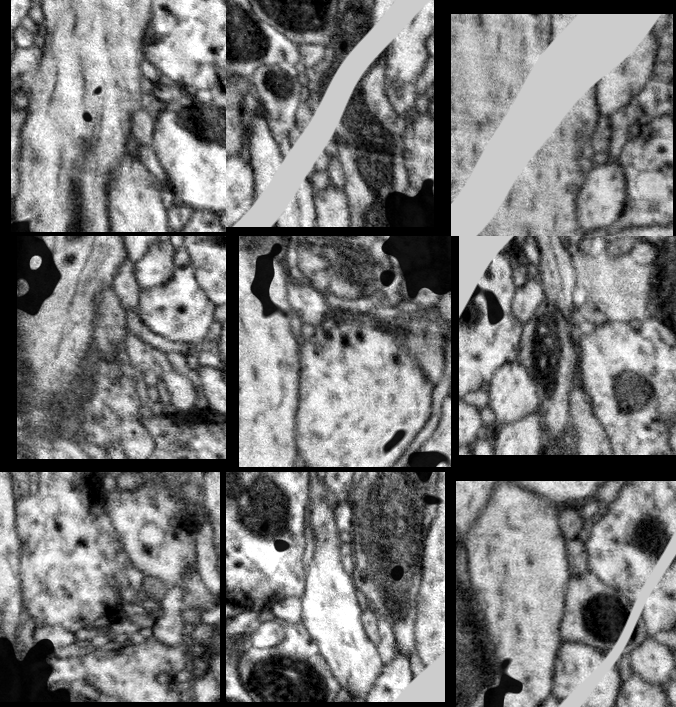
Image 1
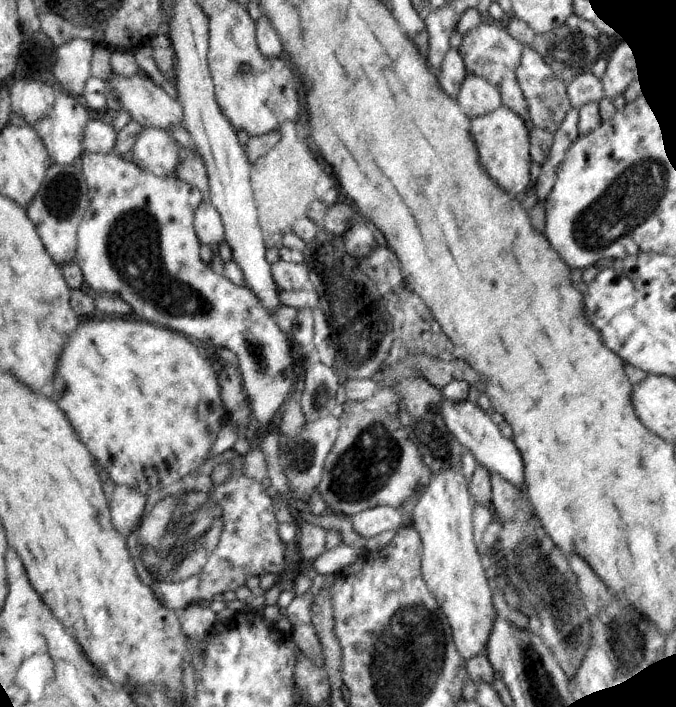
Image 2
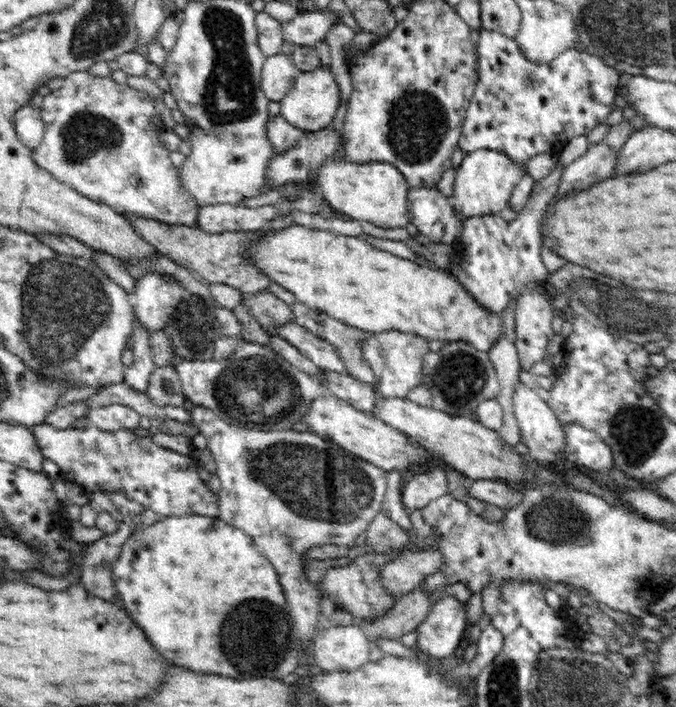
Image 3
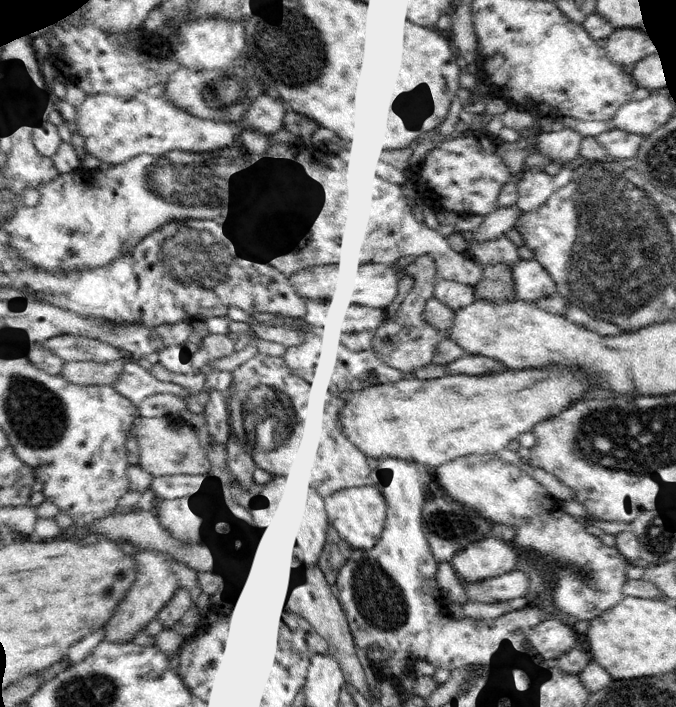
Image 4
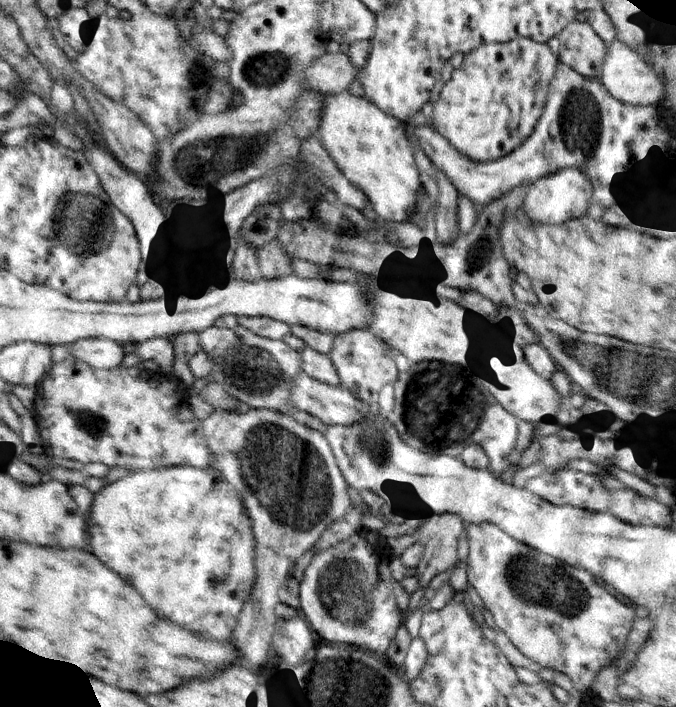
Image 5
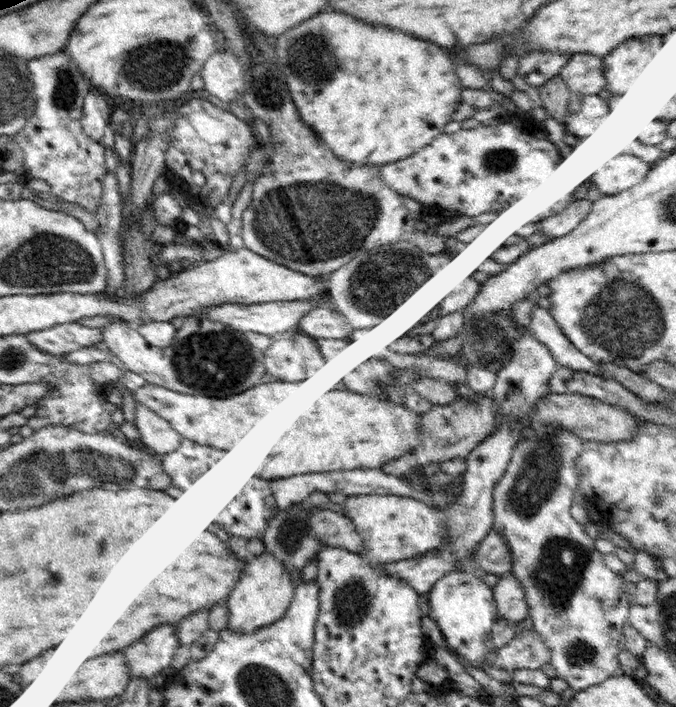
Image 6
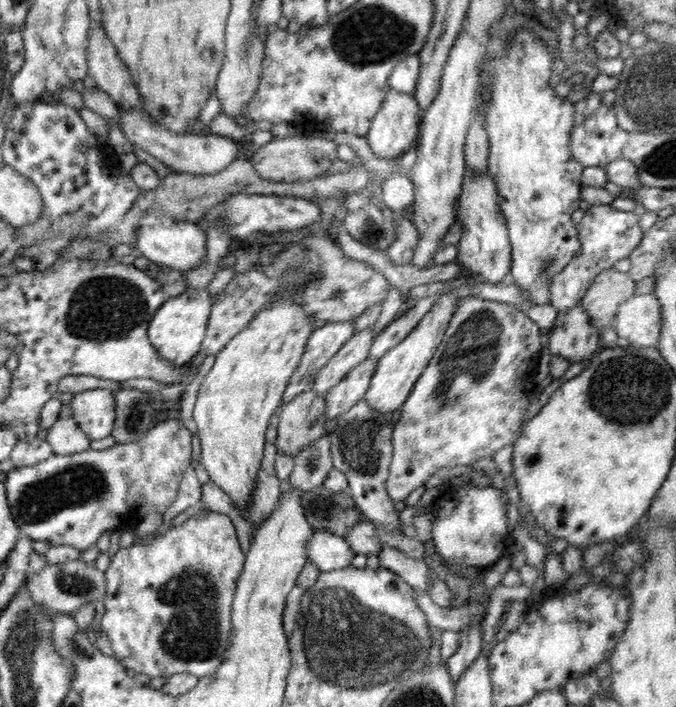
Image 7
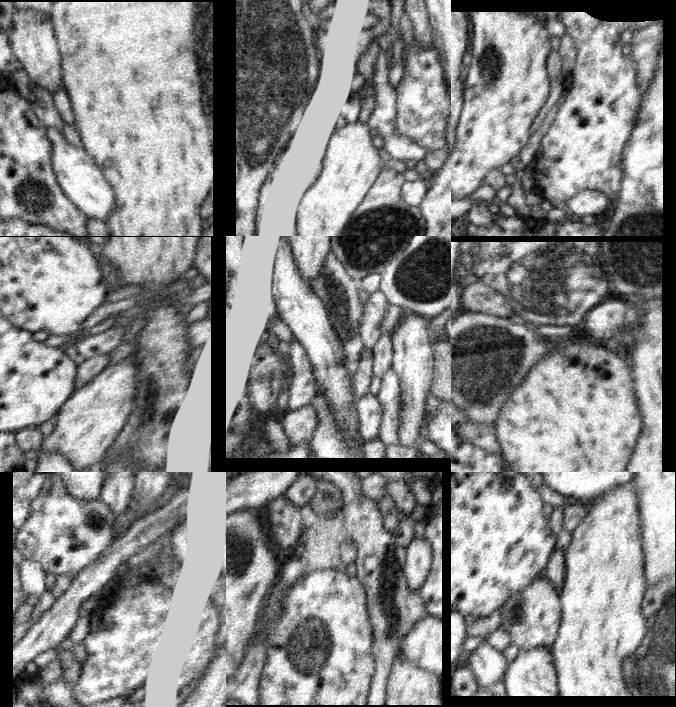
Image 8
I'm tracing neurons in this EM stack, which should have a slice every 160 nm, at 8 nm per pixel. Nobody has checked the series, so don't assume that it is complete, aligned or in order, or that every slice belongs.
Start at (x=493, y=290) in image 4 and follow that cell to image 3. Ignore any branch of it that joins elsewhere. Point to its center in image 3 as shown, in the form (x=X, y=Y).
(x=192, y=331)

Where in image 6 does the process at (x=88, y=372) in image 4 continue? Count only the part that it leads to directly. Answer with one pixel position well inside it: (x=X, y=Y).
(x=212, y=360)

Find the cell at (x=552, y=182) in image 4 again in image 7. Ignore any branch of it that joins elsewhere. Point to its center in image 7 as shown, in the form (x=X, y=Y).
(x=415, y=573)

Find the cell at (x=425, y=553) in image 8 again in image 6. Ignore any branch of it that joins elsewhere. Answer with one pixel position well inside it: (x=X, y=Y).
(x=559, y=224)

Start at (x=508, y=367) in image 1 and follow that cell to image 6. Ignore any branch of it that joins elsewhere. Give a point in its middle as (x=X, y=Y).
(x=614, y=173)

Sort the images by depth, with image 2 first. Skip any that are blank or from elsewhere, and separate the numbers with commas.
2, 1, 8, 5, 6, 3, 7, 4

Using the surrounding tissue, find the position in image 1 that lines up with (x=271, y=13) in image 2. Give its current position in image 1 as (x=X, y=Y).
(x=672, y=431)

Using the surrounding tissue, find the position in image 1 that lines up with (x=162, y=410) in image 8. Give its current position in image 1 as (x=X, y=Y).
(x=60, y=186)

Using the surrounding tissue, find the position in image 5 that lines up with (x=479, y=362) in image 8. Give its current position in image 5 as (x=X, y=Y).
(x=289, y=477)

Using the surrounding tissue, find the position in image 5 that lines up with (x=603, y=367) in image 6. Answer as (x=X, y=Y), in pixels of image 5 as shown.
(x=124, y=204)

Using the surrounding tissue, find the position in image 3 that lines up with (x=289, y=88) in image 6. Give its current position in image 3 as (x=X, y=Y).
(x=290, y=614)

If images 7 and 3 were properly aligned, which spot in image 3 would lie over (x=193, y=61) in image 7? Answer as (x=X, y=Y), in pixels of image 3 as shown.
(x=633, y=258)

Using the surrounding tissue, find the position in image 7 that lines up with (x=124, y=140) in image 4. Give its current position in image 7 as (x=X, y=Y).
(x=601, y=236)

